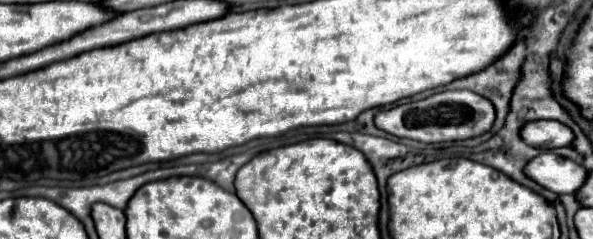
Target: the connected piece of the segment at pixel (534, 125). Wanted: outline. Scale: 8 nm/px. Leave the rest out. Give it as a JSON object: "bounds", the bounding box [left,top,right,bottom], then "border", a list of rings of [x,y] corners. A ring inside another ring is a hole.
{"bounds":[522,120,574,150],"border":[[[536,120],[528,122],[522,128],[522,138],[526,144],[542,150],[552,150],[552,148],[562,148],[562,146],[572,146],[574,142],[574,132],[556,120]]]}

